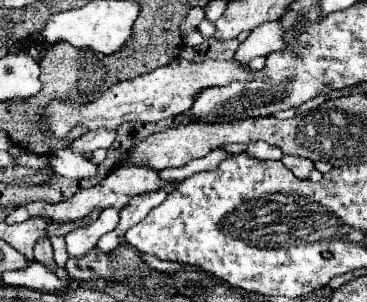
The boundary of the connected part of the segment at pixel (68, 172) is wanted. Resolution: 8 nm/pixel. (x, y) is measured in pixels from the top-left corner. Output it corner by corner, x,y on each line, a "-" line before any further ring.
66,149
56,151
56,153
50,155
50,169
56,175
64,175
64,177
70,177
70,179
84,179
84,177
96,175
96,165
94,163
90,163
82,155
70,153

